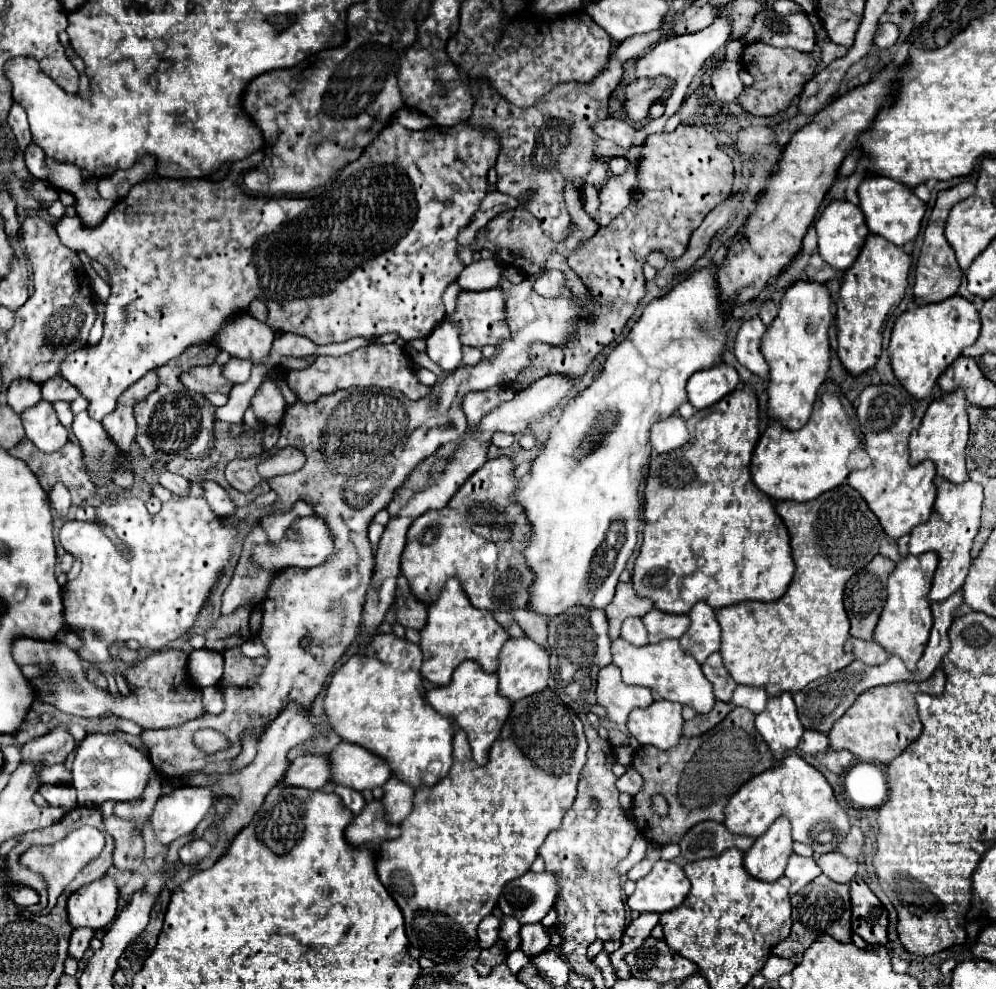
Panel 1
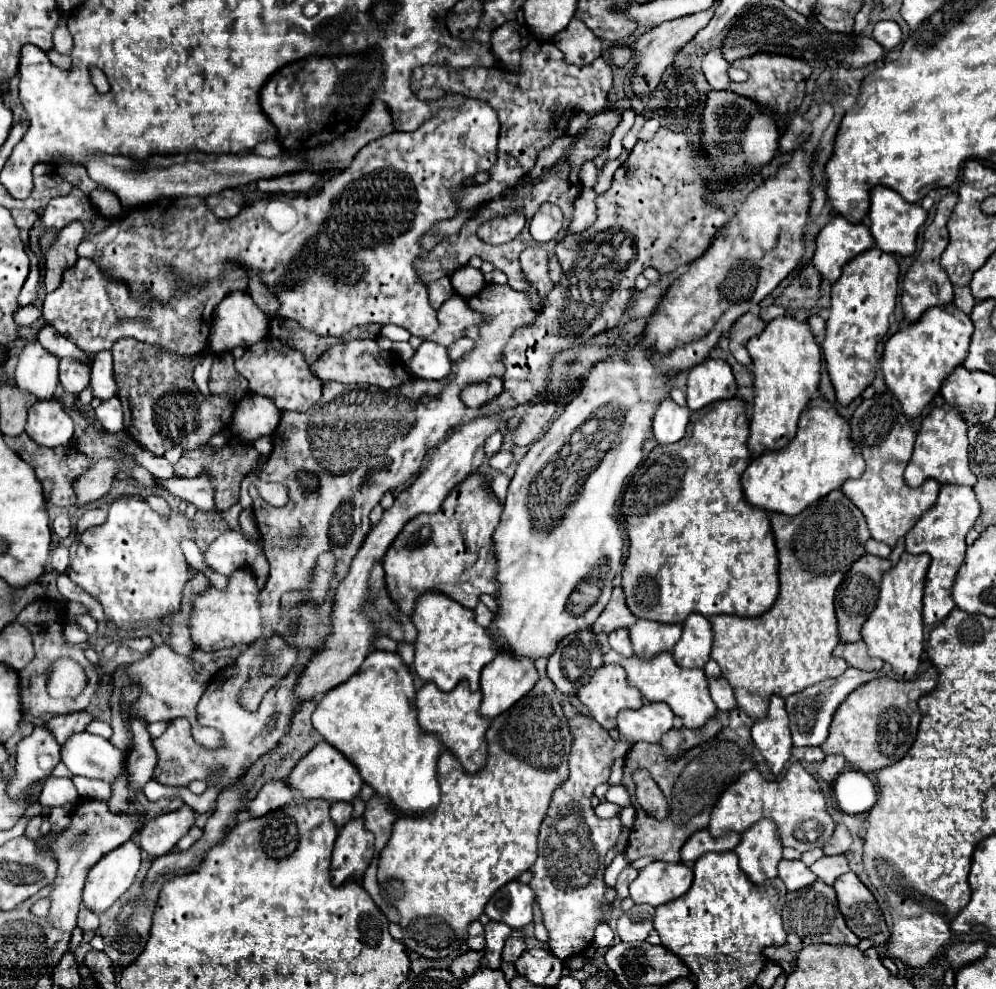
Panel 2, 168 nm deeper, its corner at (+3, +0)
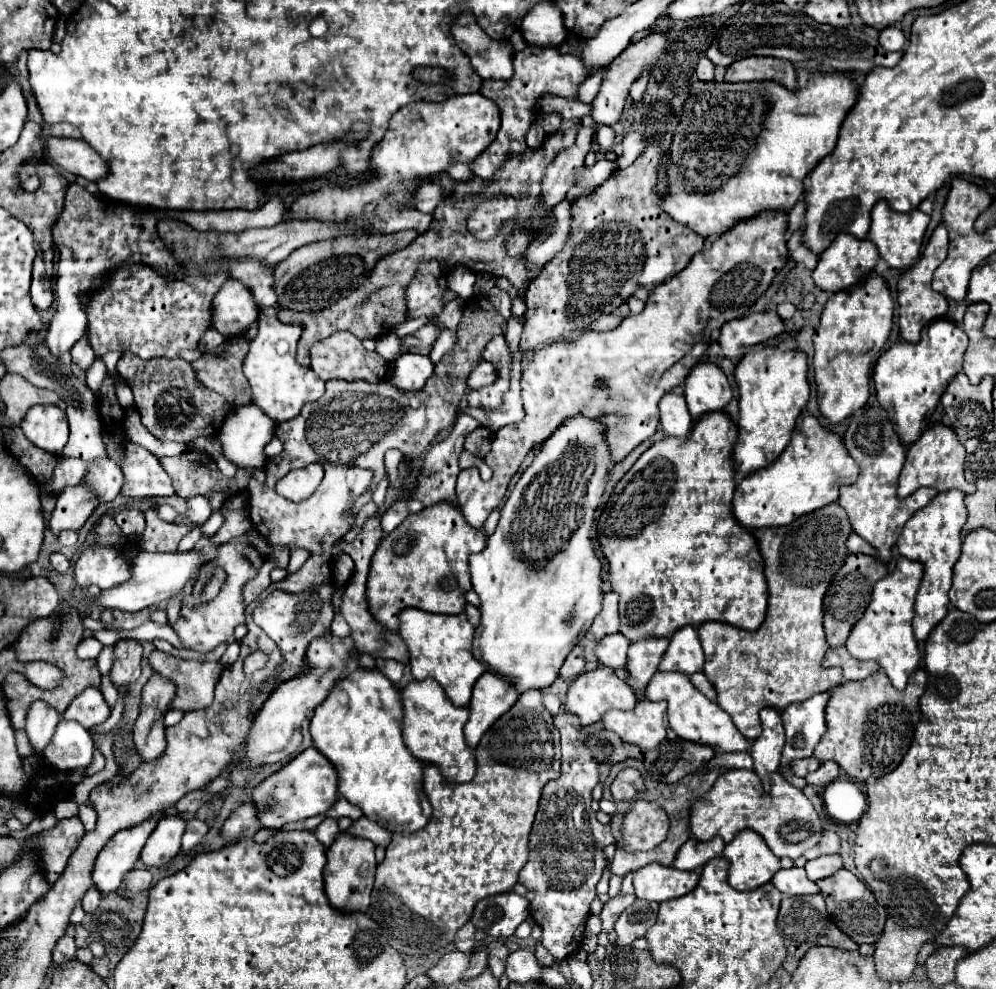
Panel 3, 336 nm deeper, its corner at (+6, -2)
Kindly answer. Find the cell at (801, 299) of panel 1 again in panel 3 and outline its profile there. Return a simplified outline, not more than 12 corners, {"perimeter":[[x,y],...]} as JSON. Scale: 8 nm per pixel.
{"perimeter":[[763,347],[737,369],[735,469],[789,445],[809,401],[807,355]]}

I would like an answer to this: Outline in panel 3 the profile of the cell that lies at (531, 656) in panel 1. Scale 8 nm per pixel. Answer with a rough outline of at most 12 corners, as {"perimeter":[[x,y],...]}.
{"perimeter":[[485,671],[469,703],[465,737],[475,747],[519,693]]}

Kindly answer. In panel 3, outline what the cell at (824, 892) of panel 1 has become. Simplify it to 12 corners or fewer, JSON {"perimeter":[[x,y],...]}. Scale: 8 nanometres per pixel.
{"perimeter":[[821,893],[785,897],[777,929],[793,973],[815,945],[857,949]]}

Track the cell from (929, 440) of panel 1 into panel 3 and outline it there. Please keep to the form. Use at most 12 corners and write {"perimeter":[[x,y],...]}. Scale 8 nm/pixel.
{"perimeter":[[947,425],[907,451],[899,497],[919,487],[973,493],[965,447]]}

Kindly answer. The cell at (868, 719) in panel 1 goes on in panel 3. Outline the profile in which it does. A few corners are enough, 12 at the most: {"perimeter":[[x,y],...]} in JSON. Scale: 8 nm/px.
{"perimeter":[[925,669],[841,683],[813,755],[855,781],[897,769]]}

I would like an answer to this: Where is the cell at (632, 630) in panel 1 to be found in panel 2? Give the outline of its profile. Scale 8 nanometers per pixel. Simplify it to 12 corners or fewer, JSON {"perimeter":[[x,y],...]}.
{"perimeter":[[626,629],[608,635],[610,647],[622,657],[632,655]]}

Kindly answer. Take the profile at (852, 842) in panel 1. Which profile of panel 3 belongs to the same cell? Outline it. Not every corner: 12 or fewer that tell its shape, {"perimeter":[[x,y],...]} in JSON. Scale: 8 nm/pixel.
{"perimeter":[[823,831],[819,845],[805,853],[807,859],[839,853],[841,841],[835,831]]}

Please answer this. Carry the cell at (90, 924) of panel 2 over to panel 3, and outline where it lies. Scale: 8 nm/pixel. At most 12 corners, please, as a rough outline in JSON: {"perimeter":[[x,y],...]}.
{"perimeter":[[95,887],[83,897],[83,911],[93,915],[99,899],[99,891]]}

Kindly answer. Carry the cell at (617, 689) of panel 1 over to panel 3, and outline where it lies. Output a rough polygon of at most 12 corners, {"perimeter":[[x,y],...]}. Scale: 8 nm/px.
{"perimeter":[[615,669],[571,681],[563,705],[583,725],[633,709],[633,689]]}

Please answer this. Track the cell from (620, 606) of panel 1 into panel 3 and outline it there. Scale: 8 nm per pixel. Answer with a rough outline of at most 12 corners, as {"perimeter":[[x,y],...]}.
{"perimeter":[[605,593],[603,609],[589,627],[587,639],[619,631],[619,595]]}

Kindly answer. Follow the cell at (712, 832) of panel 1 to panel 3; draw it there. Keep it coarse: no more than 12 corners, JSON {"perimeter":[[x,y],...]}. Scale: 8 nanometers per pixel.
{"perimeter":[[695,841],[679,849],[673,867],[697,871],[721,857],[725,841]]}

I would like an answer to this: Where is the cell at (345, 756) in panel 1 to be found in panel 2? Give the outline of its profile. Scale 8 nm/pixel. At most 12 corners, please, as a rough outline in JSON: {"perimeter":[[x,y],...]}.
{"perimeter":[[320,741],[284,783],[296,803],[358,797],[362,781]]}

